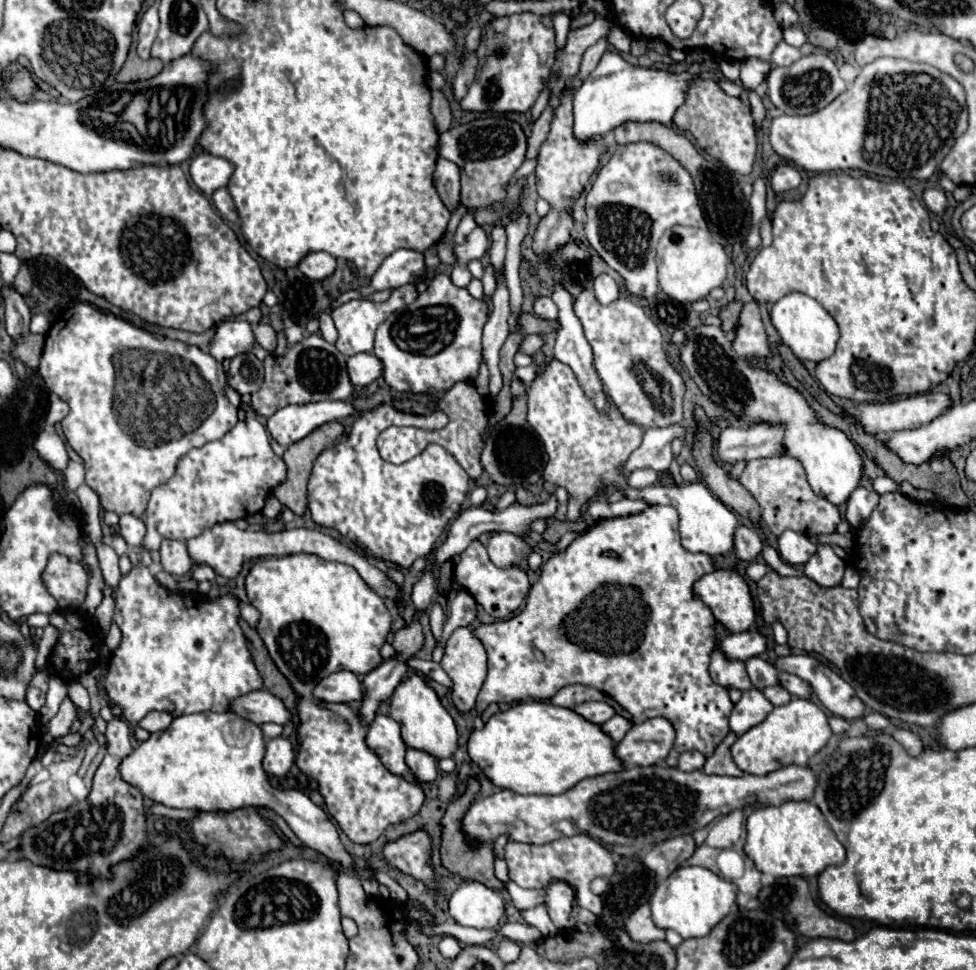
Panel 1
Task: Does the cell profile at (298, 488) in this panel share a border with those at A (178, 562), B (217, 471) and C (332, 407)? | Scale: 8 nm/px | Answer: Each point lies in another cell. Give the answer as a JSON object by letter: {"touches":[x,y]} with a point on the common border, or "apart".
{"A":"apart","B":{"touches":[285,475]},"C":{"touches":[311,432]}}

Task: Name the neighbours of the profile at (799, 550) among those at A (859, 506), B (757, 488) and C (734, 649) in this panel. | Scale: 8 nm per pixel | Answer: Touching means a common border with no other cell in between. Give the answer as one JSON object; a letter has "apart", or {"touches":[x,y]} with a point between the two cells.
{"A":"apart","B":{"touches":[796,532]},"C":"apart"}

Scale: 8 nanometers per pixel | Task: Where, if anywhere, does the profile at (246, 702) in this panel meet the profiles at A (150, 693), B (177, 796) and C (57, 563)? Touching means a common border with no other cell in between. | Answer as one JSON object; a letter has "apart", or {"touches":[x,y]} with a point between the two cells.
{"A":{"touches":[243,694]},"B":{"touches":[244,718]},"C":"apart"}

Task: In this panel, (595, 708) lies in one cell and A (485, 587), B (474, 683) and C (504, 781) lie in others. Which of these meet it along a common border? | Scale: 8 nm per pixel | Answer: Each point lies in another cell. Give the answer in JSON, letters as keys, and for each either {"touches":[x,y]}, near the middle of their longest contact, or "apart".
{"A":"apart","B":"apart","C":{"touches":[585,719]}}

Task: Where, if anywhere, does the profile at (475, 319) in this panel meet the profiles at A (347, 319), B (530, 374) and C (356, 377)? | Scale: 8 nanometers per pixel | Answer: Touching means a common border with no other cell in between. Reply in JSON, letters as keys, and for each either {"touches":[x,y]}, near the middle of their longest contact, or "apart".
{"A":{"touches":[387,317]},"B":"apart","C":{"touches":[379,360]}}

